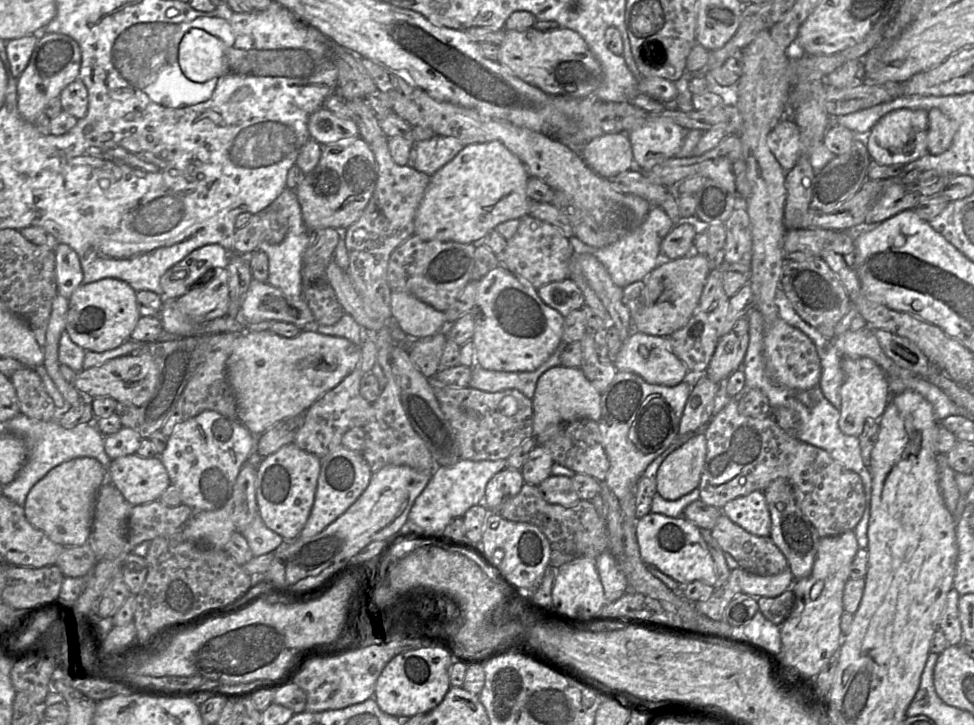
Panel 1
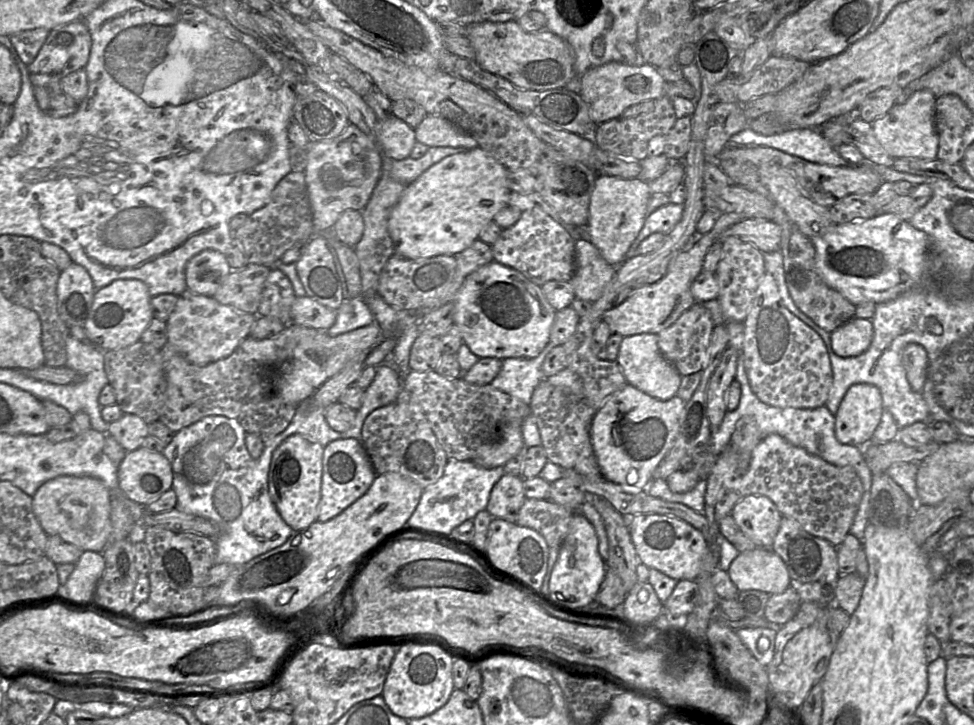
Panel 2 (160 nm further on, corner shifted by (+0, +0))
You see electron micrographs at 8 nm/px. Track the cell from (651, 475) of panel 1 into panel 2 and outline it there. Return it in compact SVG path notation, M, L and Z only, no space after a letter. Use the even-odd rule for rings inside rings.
M740 353L740 357L738 357L738 372L736 380L741 385L741 399L735 410L726 412L720 427L712 431L710 442L712 453L718 457L730 445L731 437L735 430L737 421L743 416L751 416L758 422L765 422L764 427L759 427L761 440L770 434L777 434L792 445L804 449L811 455L819 456L830 464L839 467L853 467L861 480L863 495L849 533L854 535L863 543L865 528L868 524L868 510L872 486L872 472L866 463L864 448L855 445L842 444L838 441L835 434L835 416L830 412L826 405L815 409L801 409L791 407L779 408L763 403L754 394L750 386L744 367L744 356L742 353Z

